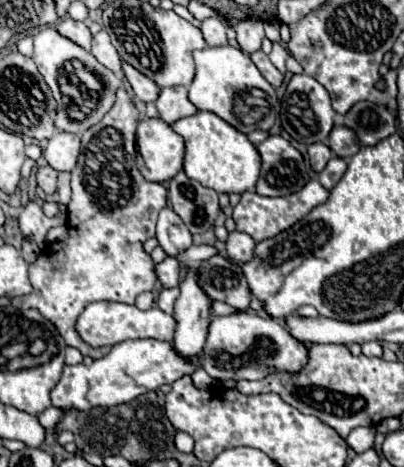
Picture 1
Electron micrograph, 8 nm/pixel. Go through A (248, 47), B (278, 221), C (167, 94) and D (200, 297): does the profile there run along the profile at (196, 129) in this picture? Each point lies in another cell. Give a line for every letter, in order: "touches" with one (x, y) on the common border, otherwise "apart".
A: apart
B: touches (247, 191)
C: touches (184, 117)
D: apart

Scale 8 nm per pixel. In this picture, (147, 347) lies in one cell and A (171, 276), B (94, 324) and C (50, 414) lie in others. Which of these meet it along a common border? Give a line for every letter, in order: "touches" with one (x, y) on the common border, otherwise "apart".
A: apart
B: touches (140, 338)
C: touches (59, 407)

